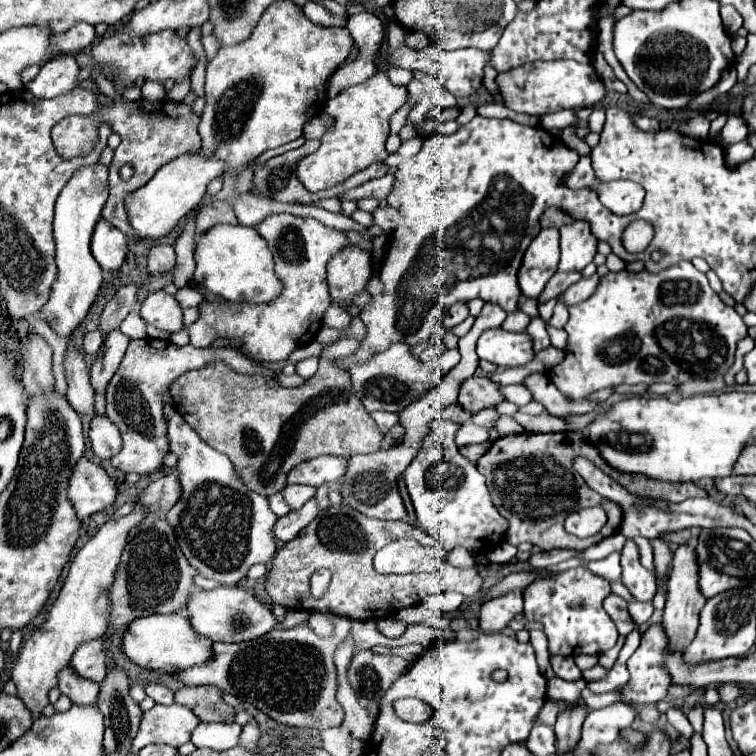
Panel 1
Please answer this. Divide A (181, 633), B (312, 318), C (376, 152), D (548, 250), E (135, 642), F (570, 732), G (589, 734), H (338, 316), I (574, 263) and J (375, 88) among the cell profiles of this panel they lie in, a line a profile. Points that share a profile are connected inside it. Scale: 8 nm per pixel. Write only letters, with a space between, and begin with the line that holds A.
A E
B
C J
D
F
G
H
I

